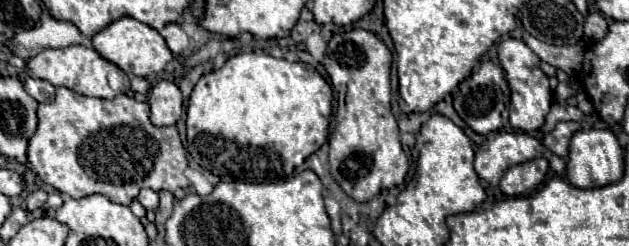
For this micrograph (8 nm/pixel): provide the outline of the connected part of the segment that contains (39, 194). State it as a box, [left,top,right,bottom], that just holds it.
[28,190,48,212]

